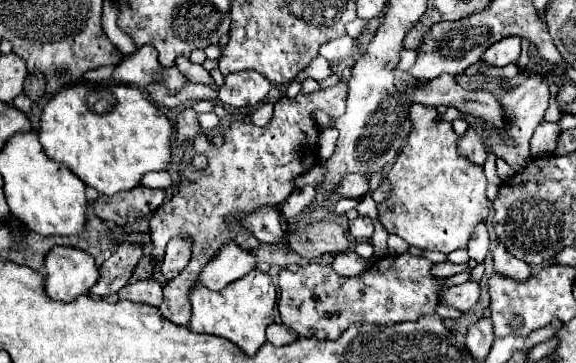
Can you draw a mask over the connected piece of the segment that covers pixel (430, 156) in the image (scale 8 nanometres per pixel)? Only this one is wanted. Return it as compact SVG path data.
M413 104L411 122L413 132L407 136L397 160L387 172L393 192L387 202L379 204L381 224L389 234L397 234L417 248L429 248L443 254L467 248L473 228L489 214L483 166L477 166L459 154L459 134L455 134L451 122L437 122L435 108Z

